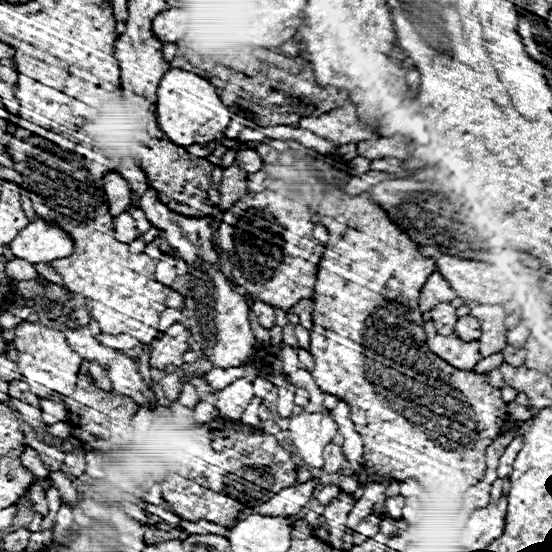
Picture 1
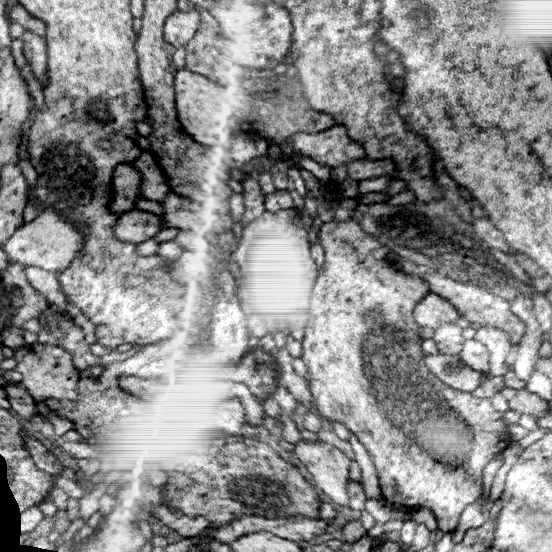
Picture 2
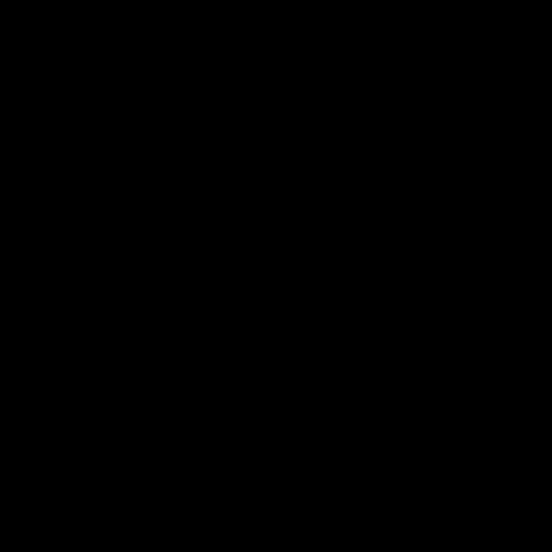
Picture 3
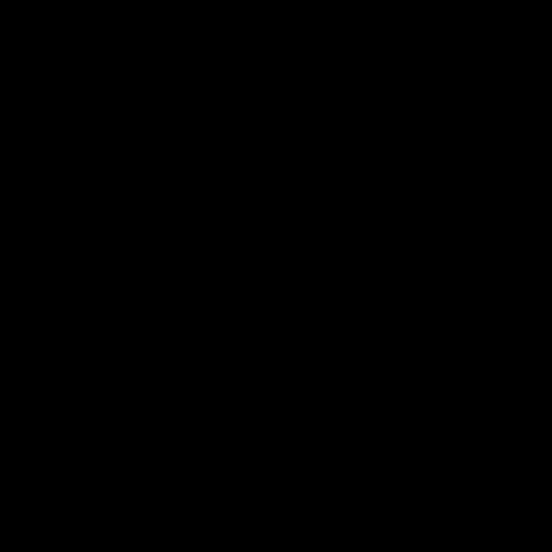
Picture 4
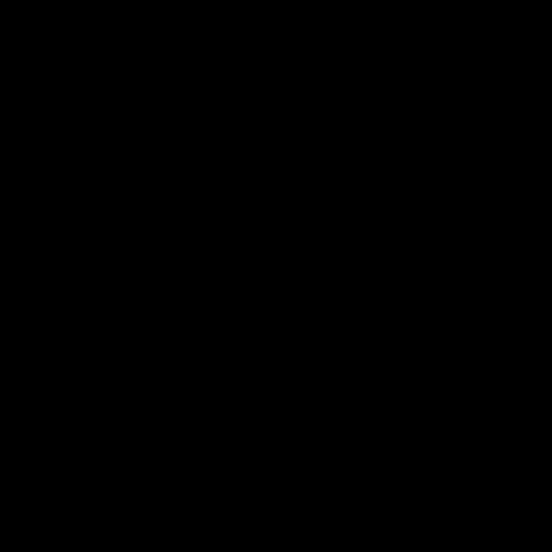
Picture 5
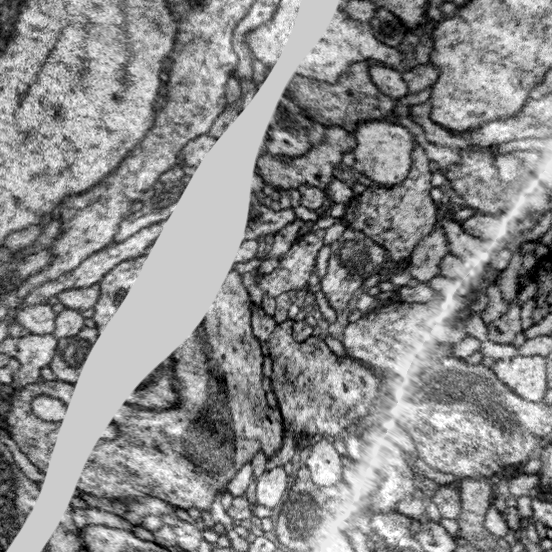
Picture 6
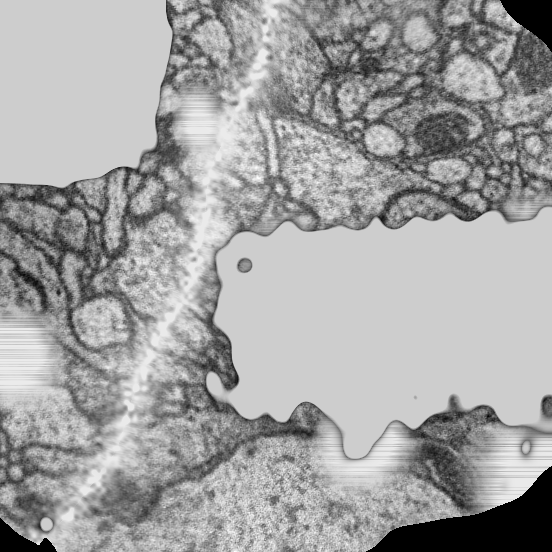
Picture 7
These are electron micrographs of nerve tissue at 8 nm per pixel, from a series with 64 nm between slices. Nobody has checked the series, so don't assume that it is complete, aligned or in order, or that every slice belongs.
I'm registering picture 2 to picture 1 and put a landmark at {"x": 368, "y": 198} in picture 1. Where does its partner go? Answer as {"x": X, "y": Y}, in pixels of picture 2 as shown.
{"x": 362, "y": 220}

